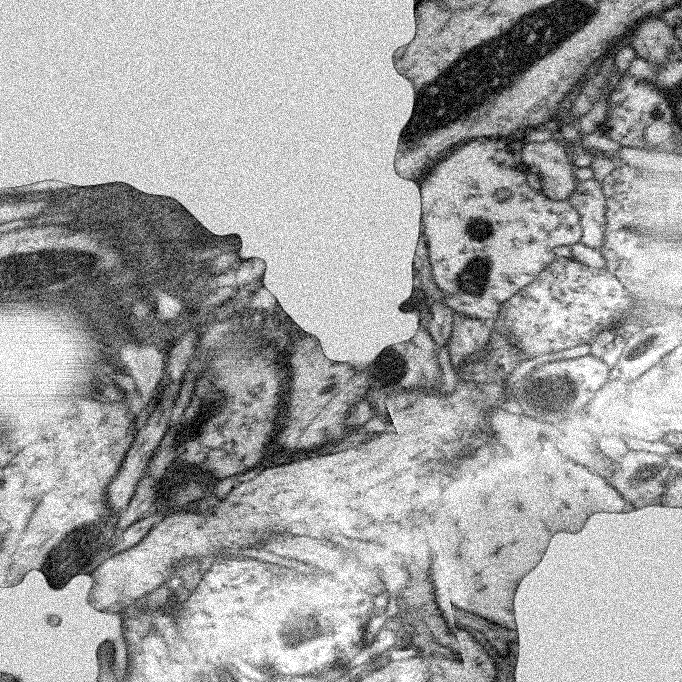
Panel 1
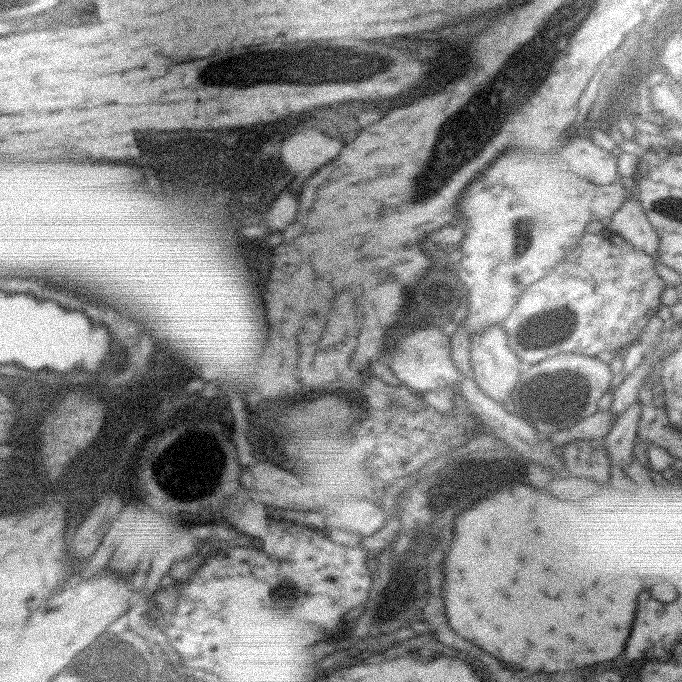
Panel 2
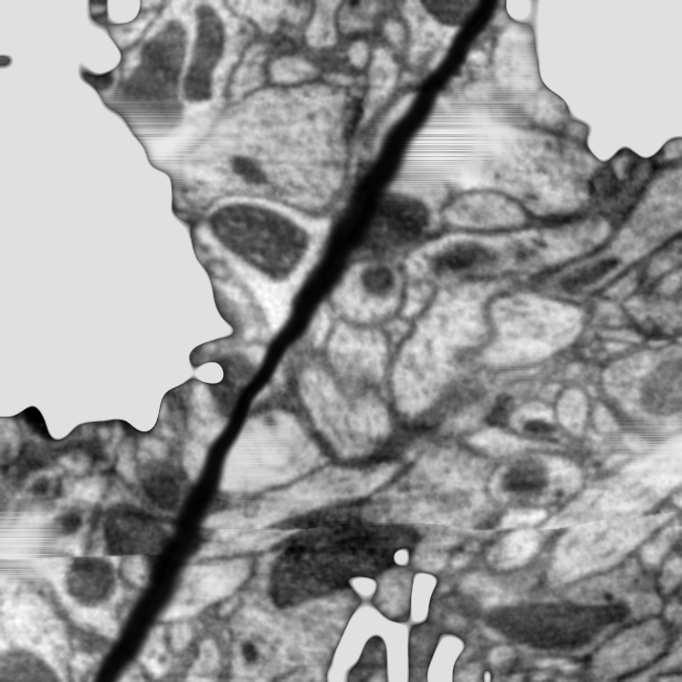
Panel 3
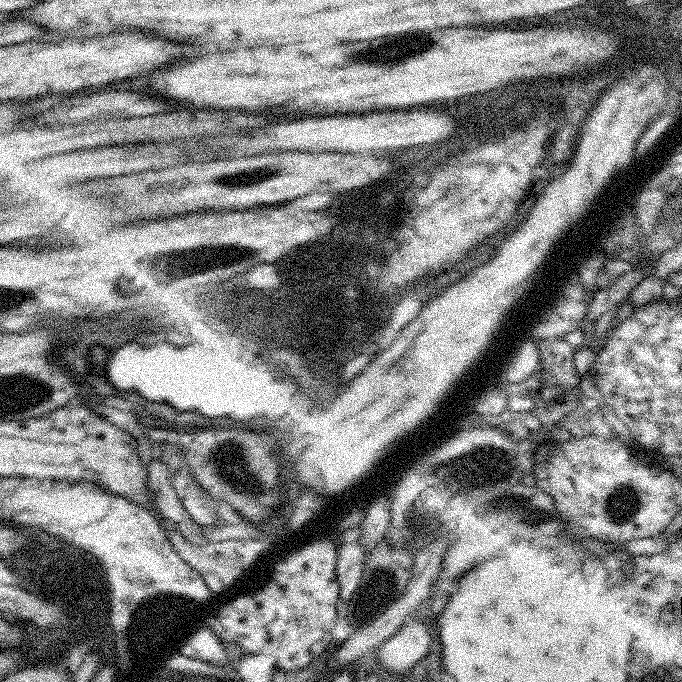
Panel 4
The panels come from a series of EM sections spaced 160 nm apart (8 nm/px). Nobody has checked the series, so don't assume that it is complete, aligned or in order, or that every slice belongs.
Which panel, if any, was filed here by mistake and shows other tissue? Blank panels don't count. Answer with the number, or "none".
3

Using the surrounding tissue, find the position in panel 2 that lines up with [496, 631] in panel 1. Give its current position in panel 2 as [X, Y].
[503, 662]

